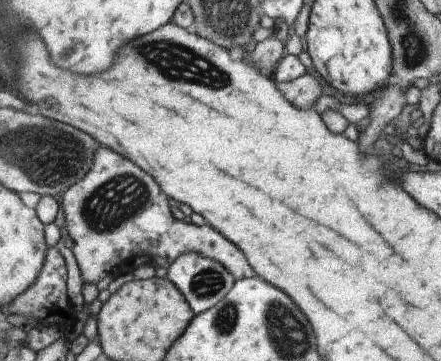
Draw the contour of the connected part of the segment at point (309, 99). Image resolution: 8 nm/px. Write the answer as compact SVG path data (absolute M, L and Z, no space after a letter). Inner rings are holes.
M305 74L299 78L278 85L280 93L296 109L309 109L321 95L321 88L315 78Z

